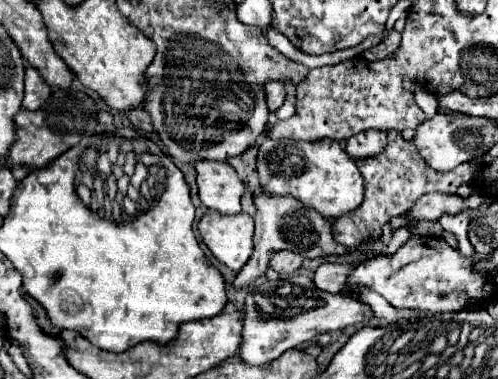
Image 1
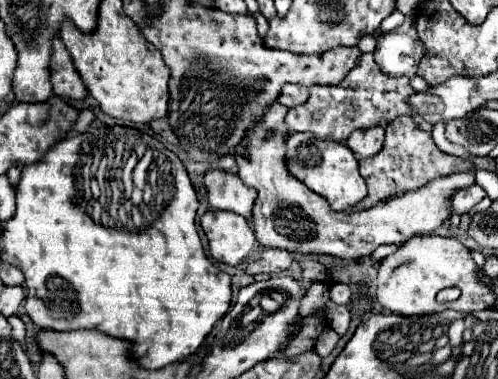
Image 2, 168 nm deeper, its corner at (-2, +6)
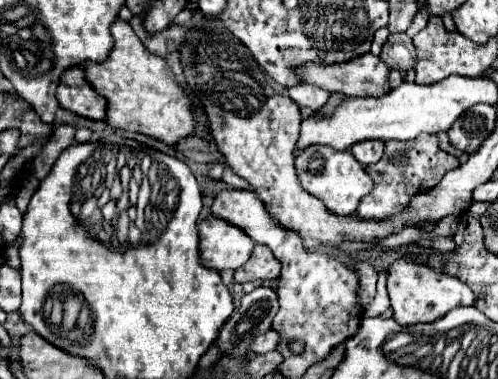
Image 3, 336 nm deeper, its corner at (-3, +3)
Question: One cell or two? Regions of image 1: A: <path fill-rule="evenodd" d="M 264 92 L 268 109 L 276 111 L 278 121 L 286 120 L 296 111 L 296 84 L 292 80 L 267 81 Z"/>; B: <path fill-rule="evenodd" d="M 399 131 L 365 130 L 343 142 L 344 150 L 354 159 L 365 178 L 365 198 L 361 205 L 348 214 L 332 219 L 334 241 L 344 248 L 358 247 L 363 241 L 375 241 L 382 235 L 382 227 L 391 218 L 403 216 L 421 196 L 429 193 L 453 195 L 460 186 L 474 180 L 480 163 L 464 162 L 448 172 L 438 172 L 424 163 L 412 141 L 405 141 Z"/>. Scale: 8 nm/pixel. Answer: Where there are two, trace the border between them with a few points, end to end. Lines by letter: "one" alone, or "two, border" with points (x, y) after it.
A: two, border (283, 82), (285, 97), (281, 105), (275, 110)
B: two, border (388, 132), (386, 146), (380, 152), (368, 157), (354, 159)

